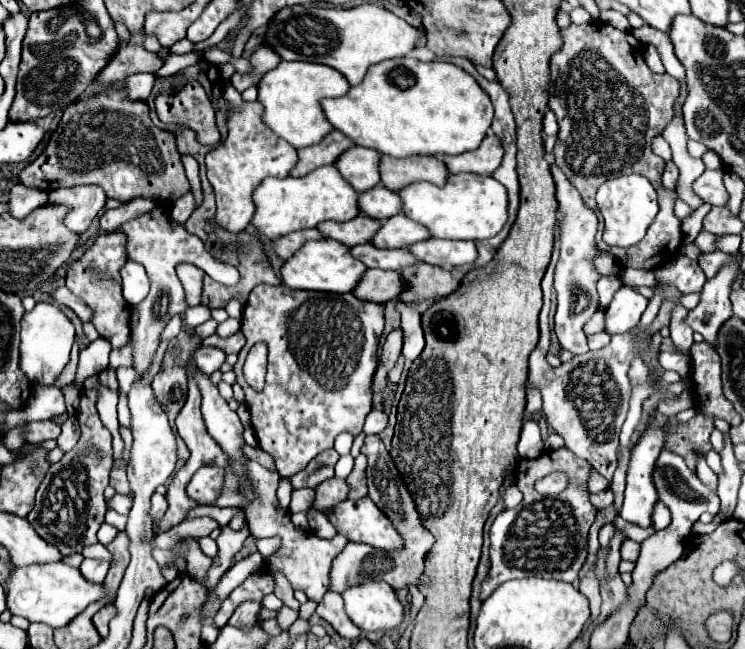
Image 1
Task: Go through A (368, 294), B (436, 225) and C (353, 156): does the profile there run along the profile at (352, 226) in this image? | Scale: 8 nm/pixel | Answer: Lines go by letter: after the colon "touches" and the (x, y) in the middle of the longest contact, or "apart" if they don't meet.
A: apart
B: apart
C: apart

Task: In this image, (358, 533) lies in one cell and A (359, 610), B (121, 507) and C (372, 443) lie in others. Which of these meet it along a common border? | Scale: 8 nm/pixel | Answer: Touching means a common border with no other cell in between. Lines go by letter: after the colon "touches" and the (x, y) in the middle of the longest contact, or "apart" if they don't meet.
A: apart
B: apart
C: touches (391, 524)

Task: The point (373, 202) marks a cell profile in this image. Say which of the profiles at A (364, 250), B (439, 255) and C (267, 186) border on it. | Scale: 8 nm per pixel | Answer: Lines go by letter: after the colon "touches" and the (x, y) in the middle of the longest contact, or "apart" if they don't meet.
A: apart
B: apart
C: touches (357, 204)

